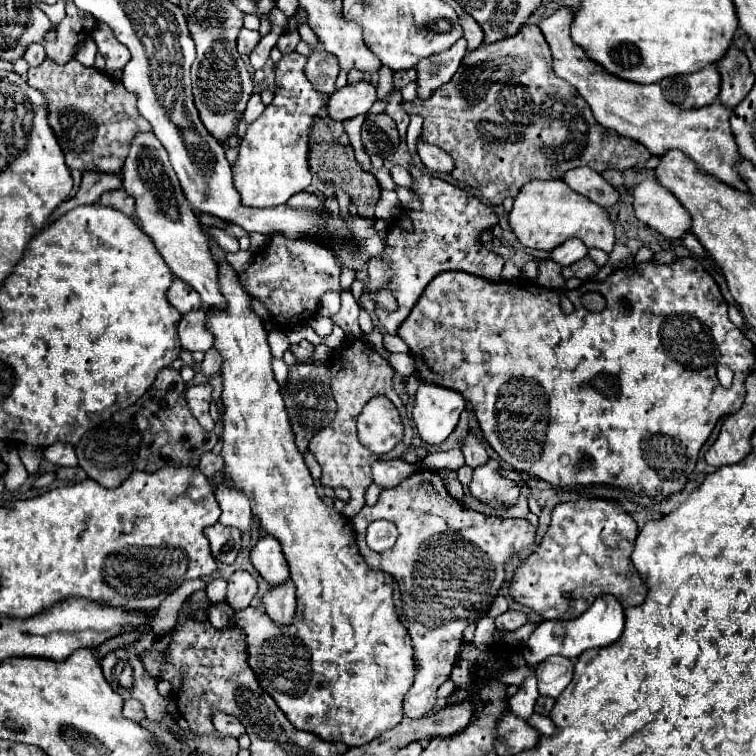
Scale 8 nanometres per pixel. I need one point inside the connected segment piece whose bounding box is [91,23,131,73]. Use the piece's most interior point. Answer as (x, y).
(116, 54)

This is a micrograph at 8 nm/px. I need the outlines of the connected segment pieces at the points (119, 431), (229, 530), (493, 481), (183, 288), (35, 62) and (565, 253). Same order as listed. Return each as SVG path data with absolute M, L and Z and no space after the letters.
M159 371L159 381L135 405L117 411L109 421L89 429L75 447L79 467L103 487L119 487L133 471L159 471L163 467L197 467L199 457L217 443L213 431L205 431L185 401L185 383L179 371Z
M215 523L205 529L205 535L211 543L211 553L217 561L231 565L237 559L237 553L241 549L241 531L239 529Z
M489 459L485 465L473 471L469 491L479 501L497 509L509 509L519 497L519 487L515 481L501 477L499 461Z
M173 279L171 287L167 289L167 301L173 307L177 307L183 315L189 313L189 311L197 311L201 307L199 293L191 285L187 285L187 283L179 281L179 279Z
M29 45L27 53L23 55L23 59L29 63L29 67L39 67L45 61L43 45Z
M567 239L563 245L559 245L559 247L555 247L551 251L551 259L555 263L567 267L567 265L573 265L575 261L583 259L585 253L587 253L587 249L585 249L585 245L579 239Z

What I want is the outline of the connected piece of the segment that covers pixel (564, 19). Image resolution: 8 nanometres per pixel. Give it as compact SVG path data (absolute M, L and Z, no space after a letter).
M563 7L555 11L551 17L543 19L537 27L541 29L545 41L551 47L555 75L565 79L579 91L579 95L589 103L599 125L643 143L651 151L651 155L663 155L671 149L679 149L719 181L739 191L749 191L747 183L743 183L741 175L735 169L739 161L739 151L729 127L729 117L733 109L723 107L719 101L715 101L711 103L711 107L683 111L673 103L667 103L667 99L663 99L661 87L657 83L639 85L609 75L601 65L591 61L579 45L571 41L569 37L571 21L573 13Z

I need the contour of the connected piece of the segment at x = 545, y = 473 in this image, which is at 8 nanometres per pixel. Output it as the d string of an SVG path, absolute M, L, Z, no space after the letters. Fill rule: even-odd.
M679 259L679 261L675 261L675 263L671 263L671 265L657 265L657 263L653 263L653 261L647 261L647 263L635 263L635 267L637 267L637 273L639 273L639 275L629 275L629 273L627 273L627 271L623 271L623 269L617 269L617 271L613 271L613 273L611 273L611 275L609 275L609 277L607 277L607 279L605 279L605 281L603 281L603 283L593 283L593 281L585 281L585 283L583 283L583 285L581 285L581 287L577 287L577 289L573 289L573 291L569 291L569 293L567 293L567 297L569 297L569 301L571 301L571 303L573 303L573 307L575 307L575 309L573 309L573 313L569 313L569 315L567 315L567 313L563 313L563 309L561 309L561 305L559 305L559 291L555 291L555 289L543 289L543 287L539 287L539 285L537 285L537 283L527 283L527 279L513 279L513 281L499 281L499 283L493 283L493 281L487 281L487 279L481 279L481 277L475 277L475 275L469 275L469 273L463 273L463 271L447 271L447 273L439 273L439 275L437 275L437 277L435 277L435 279L433 279L433 281L431 281L431 283L429 283L429 285L427 285L427 289L425 289L425 291L423 291L423 295L421 295L421 297L419 297L419 301L417 301L417 303L415 303L415 307L413 307L413 311L411 311L411 313L409 313L409 317L407 317L407 319L405 319L405 321L403 321L403 323L401 323L401 325L399 325L399 331L397 331L397 335L399 335L399 337L401 337L401 339L403 339L403 341L405 341L405 343L407 343L407 345L409 345L409 353L411 353L411 355L413 355L413 359L415 359L415 375L417 375L417 379L419 379L419 381L423 381L423 383L435 383L435 385L441 385L441 387L447 387L447 389L455 389L455 391L459 391L459 393L461 393L461 395L463 395L463 397L465 397L465 399L467 399L467 401L471 401L471 405L473 405L473 409L475 409L475 415L477 415L477 419L479 419L479 425L481 425L481 431L483 431L483 435L485 435L485 439L487 439L487 441L489 441L489 445L491 445L491 447L493 447L493 449L495 449L495 451L497 451L497 453L499 453L499 457L501 457L501 459L503 459L503 461L505 461L505 463L509 463L509 467L513 467L513 469L515 469L515 471L527 471L527 473L529 473L529 475L533 475L533 477L539 477L539 479L543 479L543 481L547 481L547 483L551 483L551 485L553 485L553 487L559 487L559 489L563 489L563 487L573 487L573 485L599 485L599 483L601 483L601 485L613 485L613 487L621 487L621 489L629 489L629 491L633 491L633 493L635 493L635 495L641 495L641 497L651 497L651 499L653 499L653 501L655 501L655 503L661 503L661 501L663 501L663 499L667 499L667 497L671 497L671 495L675 495L675 493L679 493L679 491L681 491L681 489L683 489L683 487L685 487L685 483L687 483L687 481L689 481L689 475L691 475L691 473L693 473L693 469L695 469L695 463L697 463L697 455L699 455L699 451L701 451L701 447L703 447L703 443L705 443L705 441L707 441L707 439L709 439L709 435L711 435L711 431L713 431L713 427L715 427L715 423L717 423L717 421L719 421L719 419L721 419L721 417L723 417L723 415L729 415L729 413L735 413L735 411L739 411L739 409L741 409L741 405L743 405L743 399L745 399L745 379L747 379L747 377L749 377L749 375L751 375L751 373L753 373L753 363L755 363L755 345L753 345L753 343L751 343L751 341L749 341L749 339L747 339L747 337L745 337L745 335L743 335L743 333L741 333L741 331L739 331L739 329L737 329L737 327L735 327L735 325L733 325L733 323L731 323L731 321L729 321L729 315L727 315L727 303L725 303L725 299L723 299L723 295L721 295L721 291L719 291L719 287L717 287L717 283L715 283L715 279L713 279L713 277L711 277L711 275L709 275L709 273L707 273L707 271L705 271L705 269L703 269L703 267L701 267L701 263L699 263L699 261L695 261L695 259ZM589 291L597 291L597 293L601 293L601 295L603 295L603 297L605 297L605 299L607 299L607 307L605 307L605 309L603 309L603 311L599 311L599 313L591 313L591 311L587 311L587 309L585 309L585 307L583 307L583 303L581 303L581 297L583 297L583 295L585 295L585 293L589 293ZM623 299L627 299L627 301L629 301L629 303L631 303L631 309L625 309L625 307L623 307L623 305L621 305L621 301L623 301ZM685 331L691 331L691 333L689 333L689 337L687 337L687 341L689 341L689 351L685 351L685 349L683 349L683 347L681 347L681 339L683 339L683 337L685 337ZM719 359L721 359L721 361L723 361L723 363L729 363L729 365L733 365L733 371L735 371L735 379L733 379L733 385L731 385L731 387L721 387L721 383L719 383L719 381L717 381L717 377L715 377L715 365L717 365L717 361L719 361Z

